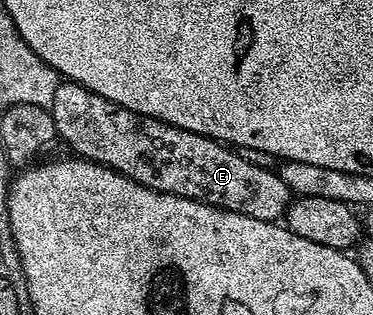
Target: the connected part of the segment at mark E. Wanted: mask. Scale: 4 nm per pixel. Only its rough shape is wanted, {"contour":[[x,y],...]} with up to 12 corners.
{"contour":[[59,82],[75,157],[157,192],[281,221],[281,175]]}

